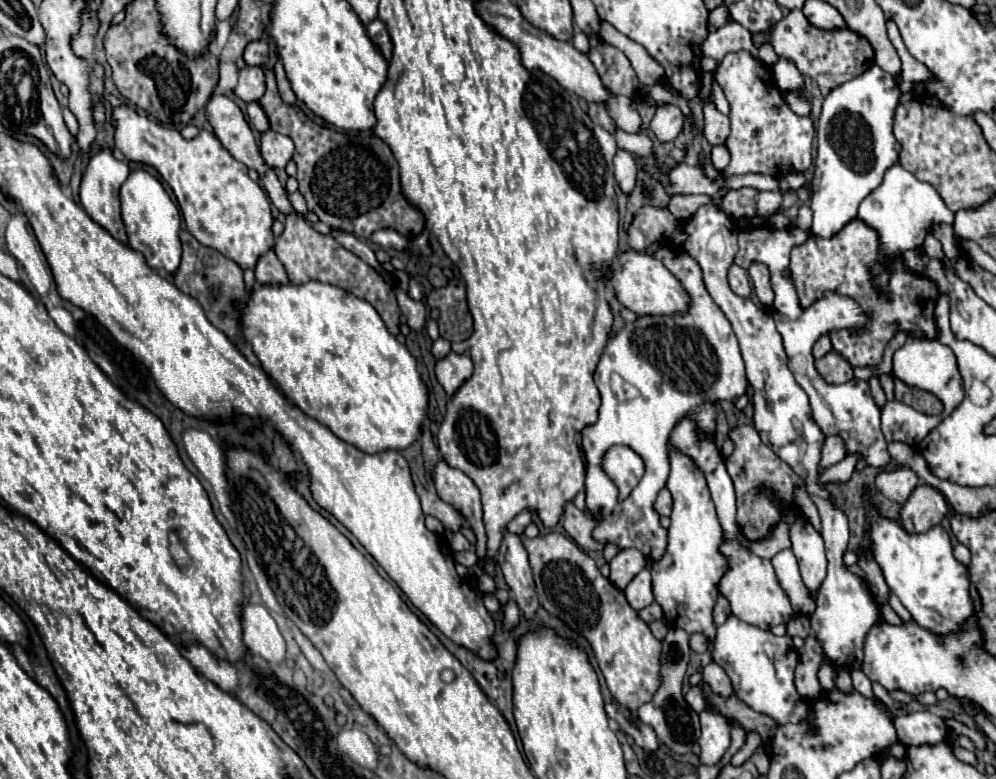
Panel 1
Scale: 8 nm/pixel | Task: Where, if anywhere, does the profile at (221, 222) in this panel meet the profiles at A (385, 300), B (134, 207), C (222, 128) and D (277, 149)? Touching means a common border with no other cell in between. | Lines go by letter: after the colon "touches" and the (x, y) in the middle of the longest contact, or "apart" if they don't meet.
A: touches (266, 193)
B: touches (178, 208)
C: touches (229, 151)
D: apart

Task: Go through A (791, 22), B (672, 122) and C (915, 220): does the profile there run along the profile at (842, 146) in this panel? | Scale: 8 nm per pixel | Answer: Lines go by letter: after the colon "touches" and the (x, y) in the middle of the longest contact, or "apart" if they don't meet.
A: touches (850, 79)
B: apart
C: touches (874, 189)

